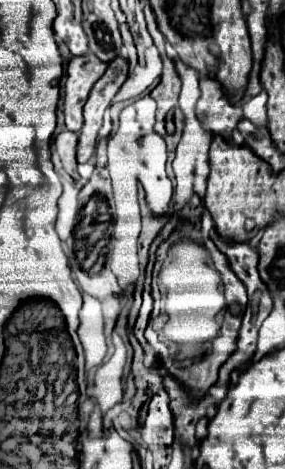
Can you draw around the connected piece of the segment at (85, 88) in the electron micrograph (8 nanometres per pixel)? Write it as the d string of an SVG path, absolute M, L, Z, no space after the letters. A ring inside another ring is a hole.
M85 53L81 57L73 57L67 67L67 83L65 83L65 125L69 131L77 133L83 127L83 105L89 97L95 81L105 73L105 61L97 61L93 53Z

